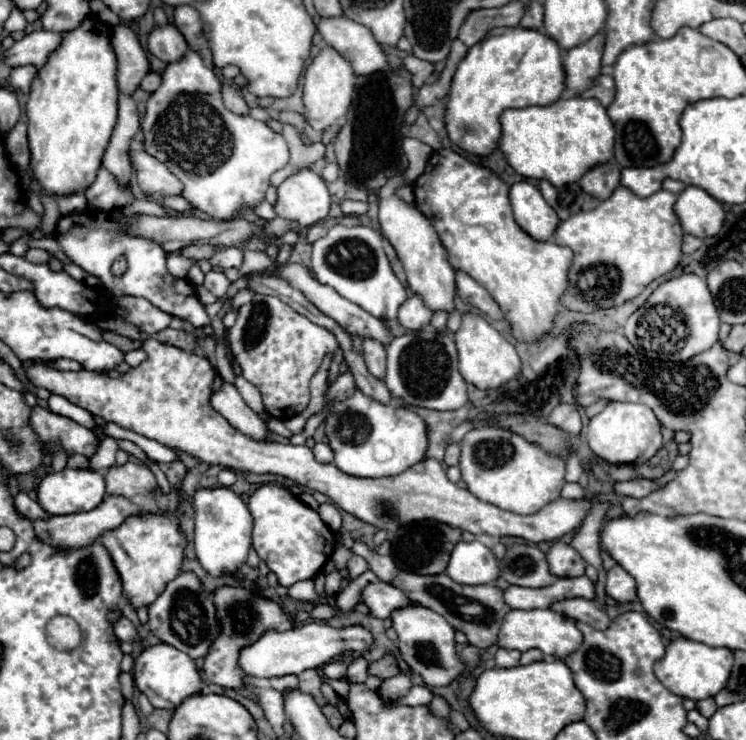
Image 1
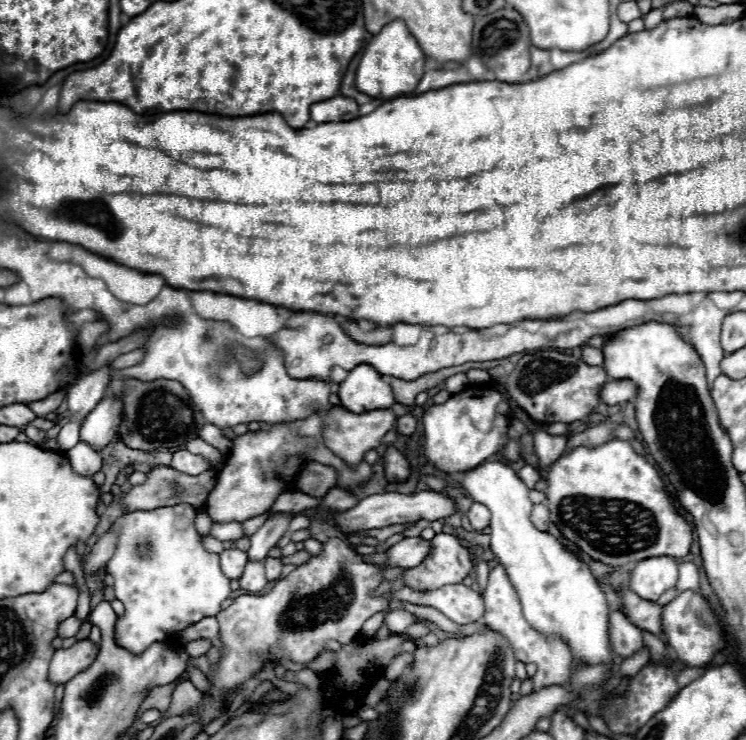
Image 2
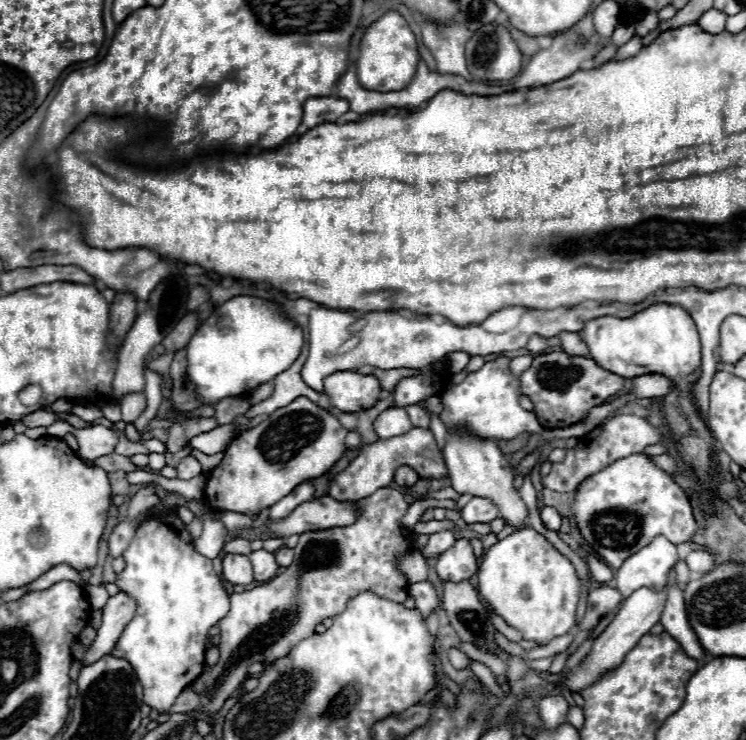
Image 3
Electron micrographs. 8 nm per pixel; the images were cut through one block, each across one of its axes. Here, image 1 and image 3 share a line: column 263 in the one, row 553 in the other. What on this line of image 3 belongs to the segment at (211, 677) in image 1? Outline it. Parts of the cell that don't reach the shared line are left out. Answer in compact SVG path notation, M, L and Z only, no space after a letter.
M644 454L620 458L586 478L574 494L572 516L578 522L576 528L582 538L614 570L618 570L630 554L648 546L658 534L670 538L676 546L690 542L696 534L696 522L686 494L668 472L654 466Z

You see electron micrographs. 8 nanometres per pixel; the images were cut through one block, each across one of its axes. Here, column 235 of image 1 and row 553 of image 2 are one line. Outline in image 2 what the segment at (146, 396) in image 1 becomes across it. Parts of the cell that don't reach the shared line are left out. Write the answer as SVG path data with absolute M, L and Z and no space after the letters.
M436 534L430 542L434 546L420 566L402 574L402 582L418 592L442 588L446 584L460 584L472 570L472 554L460 544L454 534Z

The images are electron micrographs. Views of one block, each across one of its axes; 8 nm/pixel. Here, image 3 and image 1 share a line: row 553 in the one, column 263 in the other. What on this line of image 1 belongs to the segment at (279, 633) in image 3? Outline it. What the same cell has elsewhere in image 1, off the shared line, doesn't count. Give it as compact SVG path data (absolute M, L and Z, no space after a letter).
M256 294L250 304L240 306L236 324L228 330L228 346L242 368L242 376L260 390L266 412L278 420L290 420L294 414L300 414L308 406L310 402L308 384L312 376L322 366L324 356L334 354L338 350L338 342L332 332L310 322L306 316L298 314L294 308L284 304L280 298L264 296L264 294Z

